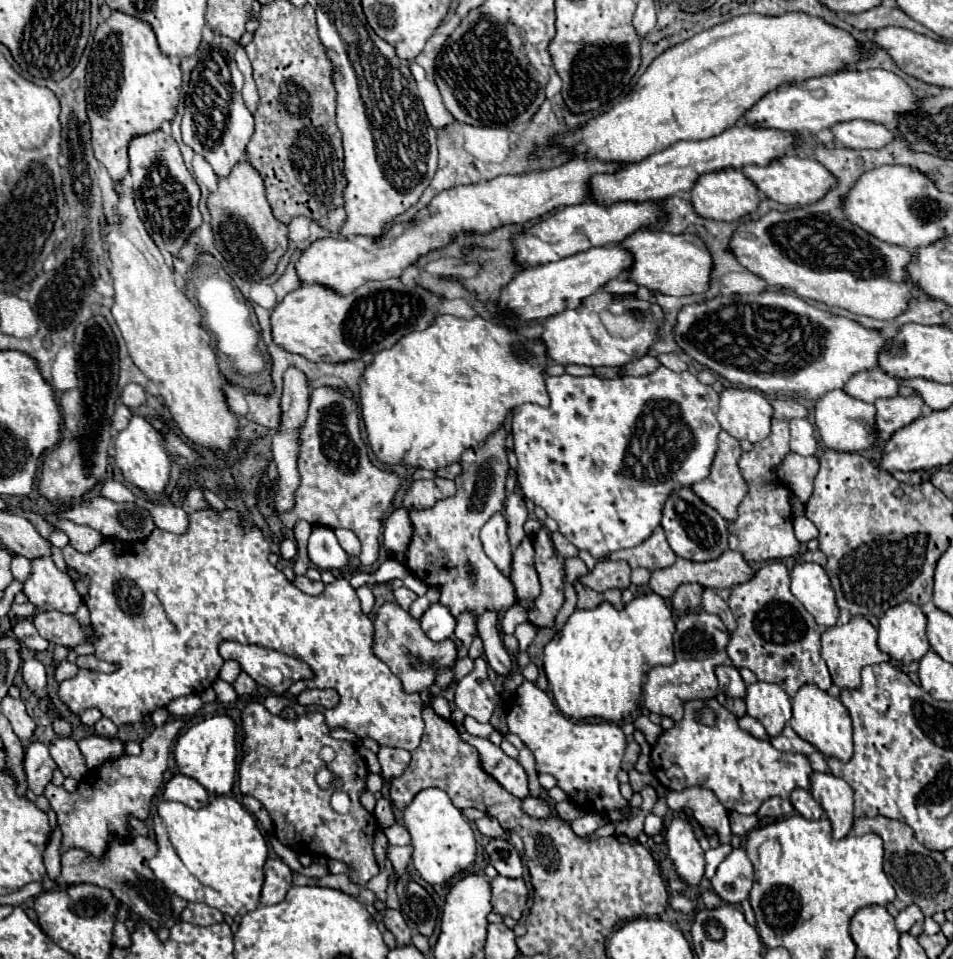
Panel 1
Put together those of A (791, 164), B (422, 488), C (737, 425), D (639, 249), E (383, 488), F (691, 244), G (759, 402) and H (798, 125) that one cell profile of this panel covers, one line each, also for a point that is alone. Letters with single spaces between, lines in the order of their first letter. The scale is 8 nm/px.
A
B
C G
D F
E
H

